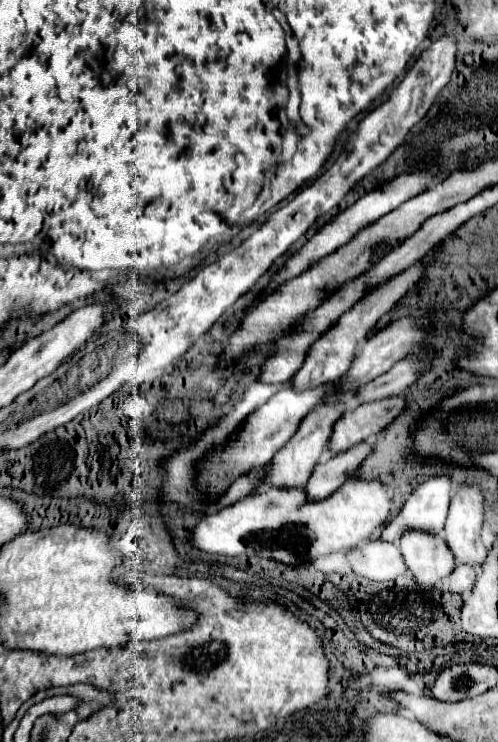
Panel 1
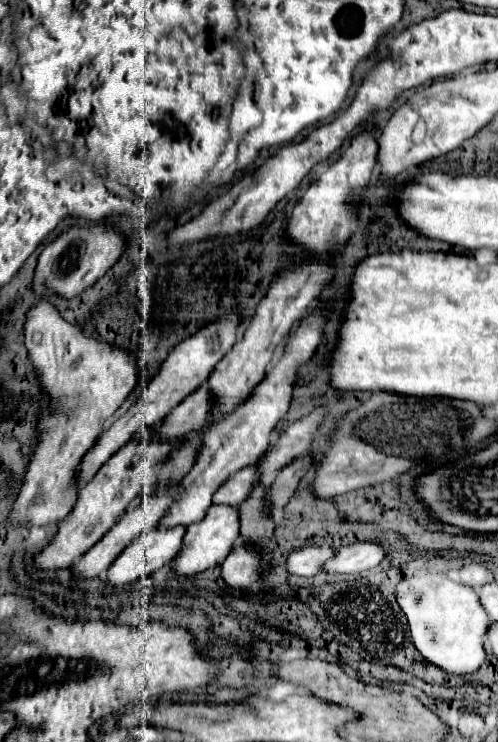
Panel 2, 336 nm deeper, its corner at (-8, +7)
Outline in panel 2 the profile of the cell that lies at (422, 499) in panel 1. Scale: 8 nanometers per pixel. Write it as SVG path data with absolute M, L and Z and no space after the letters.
M355 542L351 546L343 546L335 552L327 564L323 564L325 574L351 574L363 572L377 566L385 556L383 546L373 542Z

